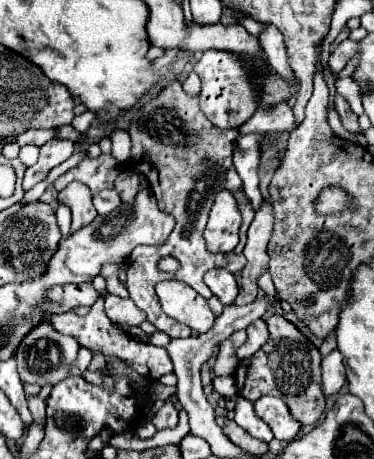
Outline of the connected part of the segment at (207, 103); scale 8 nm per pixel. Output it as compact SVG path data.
M207 49L193 67L201 77L201 109L209 121L221 129L241 127L259 107L259 85L251 79L251 69L239 53Z

